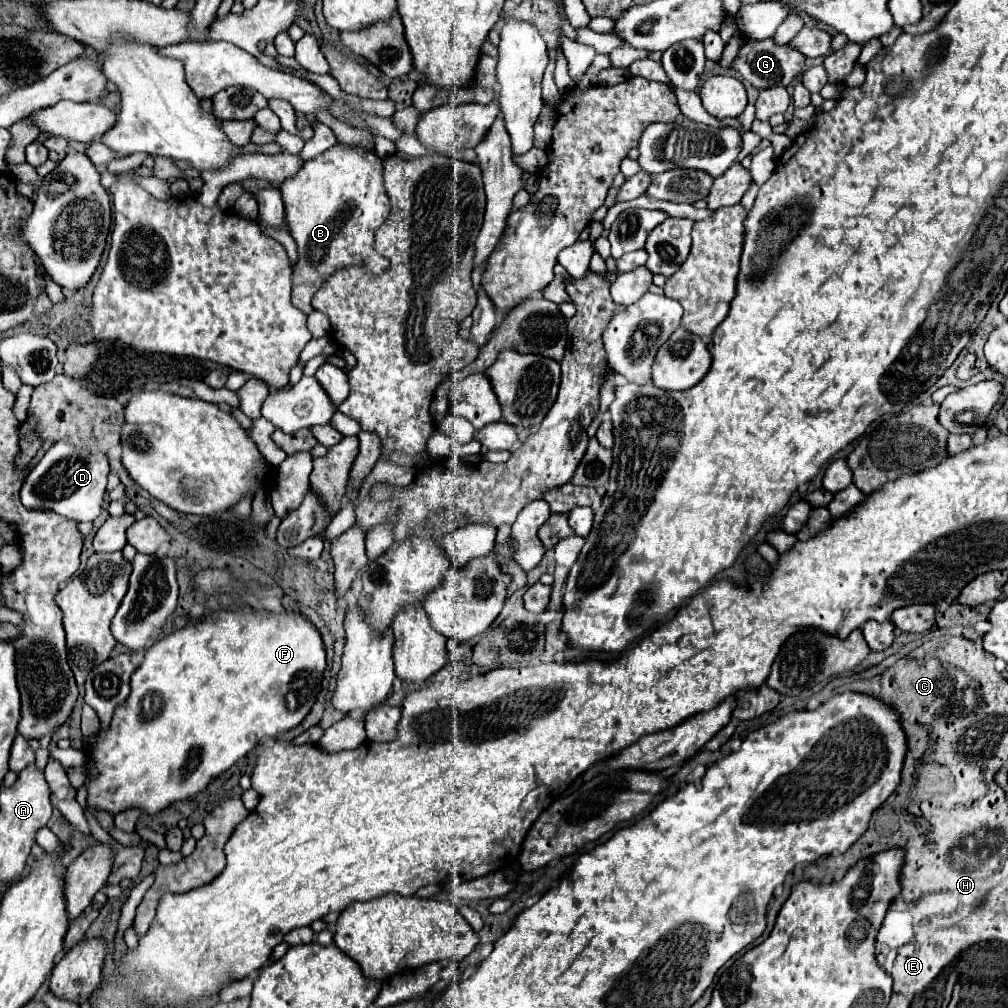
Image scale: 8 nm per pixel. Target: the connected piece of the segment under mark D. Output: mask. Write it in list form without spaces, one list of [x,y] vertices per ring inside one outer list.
[[[55,442],[25,478],[21,488],[21,502],[31,510],[45,508],[77,522],[93,522],[101,514],[107,474],[109,464],[103,452],[91,452],[85,446]]]

